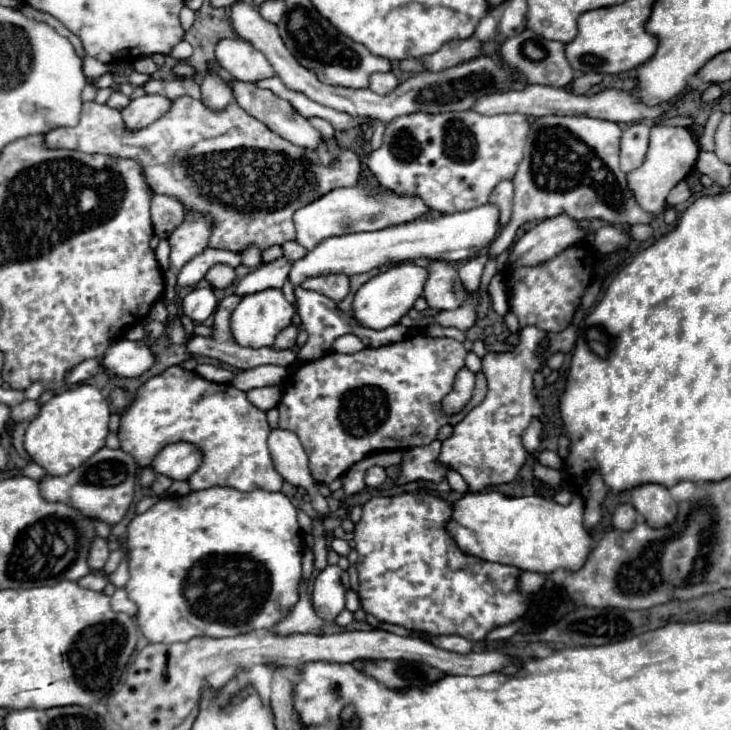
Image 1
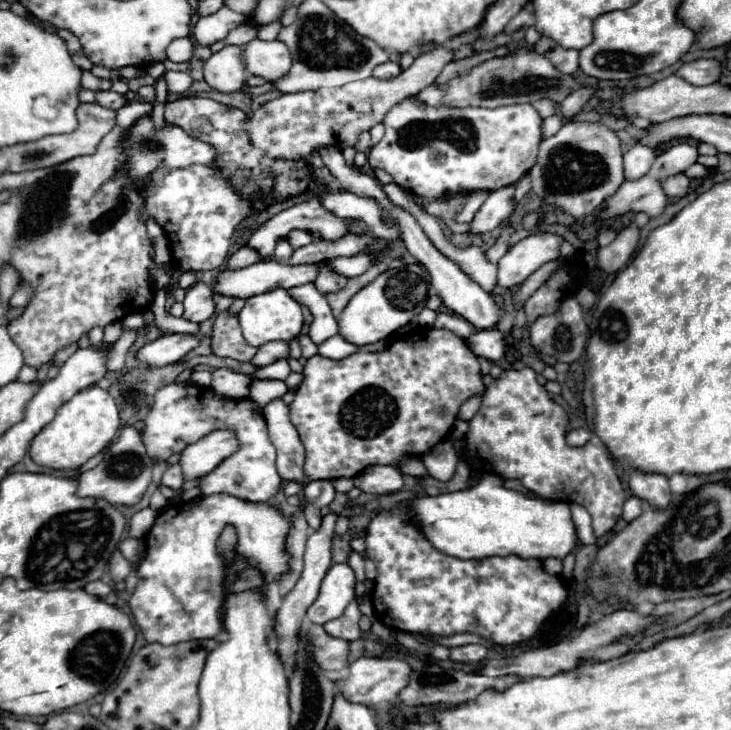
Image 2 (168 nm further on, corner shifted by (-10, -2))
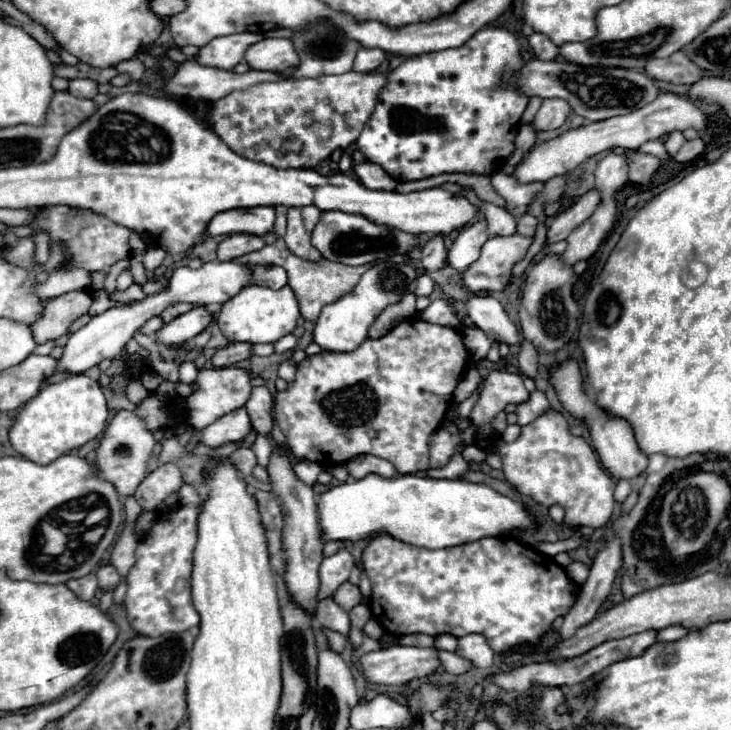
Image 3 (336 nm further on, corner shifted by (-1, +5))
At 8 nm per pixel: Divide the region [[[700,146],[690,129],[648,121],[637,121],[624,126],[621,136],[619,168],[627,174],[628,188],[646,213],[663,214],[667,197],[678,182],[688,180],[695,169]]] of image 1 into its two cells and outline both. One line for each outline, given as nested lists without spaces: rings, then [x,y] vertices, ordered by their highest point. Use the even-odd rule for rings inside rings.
[[[637,121],[624,126],[621,136],[619,168],[627,175],[642,166],[649,148],[651,124],[648,121]]]
[[[652,122],[649,148],[644,163],[627,175],[628,188],[646,213],[652,213],[654,216],[663,214],[672,188],[681,180],[688,180],[688,174],[692,176],[699,154],[700,146],[697,138],[688,127]]]

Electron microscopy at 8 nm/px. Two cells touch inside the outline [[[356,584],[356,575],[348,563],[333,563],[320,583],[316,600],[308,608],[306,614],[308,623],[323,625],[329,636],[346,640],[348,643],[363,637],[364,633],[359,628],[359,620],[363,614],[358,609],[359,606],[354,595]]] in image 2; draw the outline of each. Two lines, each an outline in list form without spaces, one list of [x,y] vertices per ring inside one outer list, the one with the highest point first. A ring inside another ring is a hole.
[[[333,563],[320,583],[316,600],[308,608],[308,623],[323,625],[342,616],[348,604],[356,600],[356,584],[356,575],[348,563]]]
[[[356,600],[348,604],[342,616],[323,624],[326,633],[333,638],[346,640],[348,643],[363,637],[364,633],[359,628],[359,620],[363,614],[360,613],[361,611],[358,608]]]

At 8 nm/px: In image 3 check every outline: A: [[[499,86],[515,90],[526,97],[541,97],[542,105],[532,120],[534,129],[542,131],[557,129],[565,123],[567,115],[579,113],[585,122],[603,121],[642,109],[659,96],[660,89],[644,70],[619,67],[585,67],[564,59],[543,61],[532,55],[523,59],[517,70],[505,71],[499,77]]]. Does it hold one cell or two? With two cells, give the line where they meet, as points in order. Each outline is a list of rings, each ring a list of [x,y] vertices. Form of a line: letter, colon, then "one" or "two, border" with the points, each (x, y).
A: two, border (543, 99), (545, 97), (562, 98), (570, 106), (573, 114)

